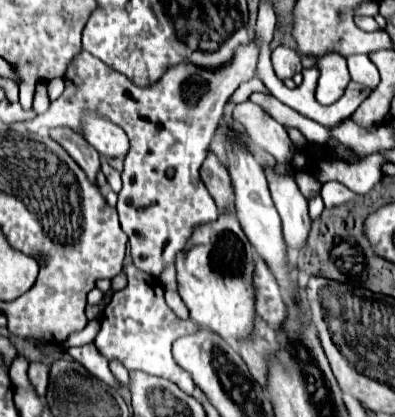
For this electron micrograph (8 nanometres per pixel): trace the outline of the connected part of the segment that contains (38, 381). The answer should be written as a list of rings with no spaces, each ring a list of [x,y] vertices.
[[[30,362],[30,370],[28,370],[30,382],[36,388],[36,392],[40,394],[40,398],[44,400],[46,394],[46,386],[48,386],[48,366],[44,362]]]

